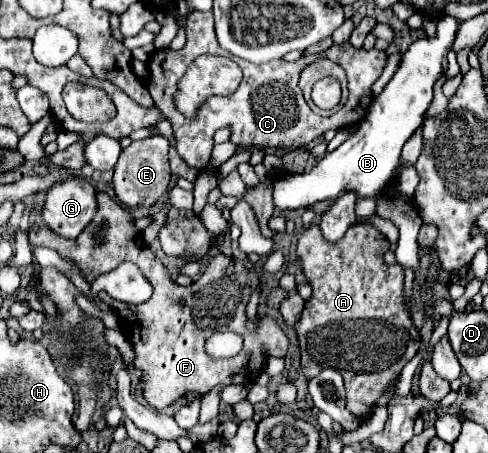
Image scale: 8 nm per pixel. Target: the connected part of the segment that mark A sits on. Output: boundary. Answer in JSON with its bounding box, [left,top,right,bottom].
[294,224,420,420]

